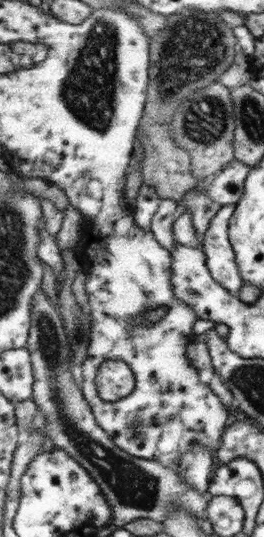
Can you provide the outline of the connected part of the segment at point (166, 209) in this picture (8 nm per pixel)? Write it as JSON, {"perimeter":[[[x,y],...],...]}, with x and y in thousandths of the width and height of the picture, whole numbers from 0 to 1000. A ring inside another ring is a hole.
{"perimeter":[[[617,369],[606,376],[606,385],[587,397],[572,430],[583,434],[591,447],[633,462],[640,469],[663,466],[663,413],[689,399],[686,380],[663,372]]]}

